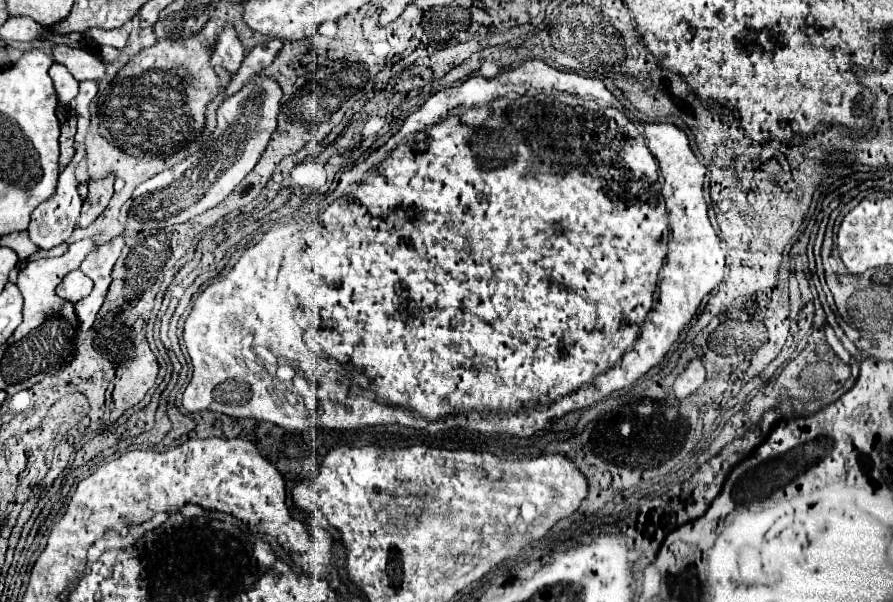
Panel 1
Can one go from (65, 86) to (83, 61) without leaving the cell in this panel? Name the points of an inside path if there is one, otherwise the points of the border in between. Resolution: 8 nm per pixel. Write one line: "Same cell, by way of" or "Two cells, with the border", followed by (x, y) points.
Two cells, with the border (53, 63), (59, 63), (61, 66), (66, 67), (66, 69), (68, 69), (68, 71), (70, 71), (70, 73), (79, 82)

